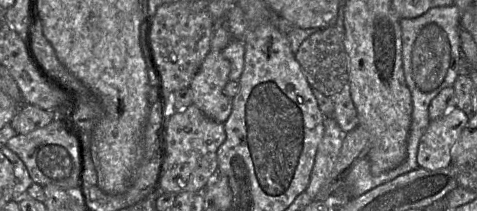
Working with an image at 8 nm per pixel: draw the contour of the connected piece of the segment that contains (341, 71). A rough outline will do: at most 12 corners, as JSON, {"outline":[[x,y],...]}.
{"outline":[[344,34],[306,38],[295,59],[312,89],[331,97],[349,84]]}

